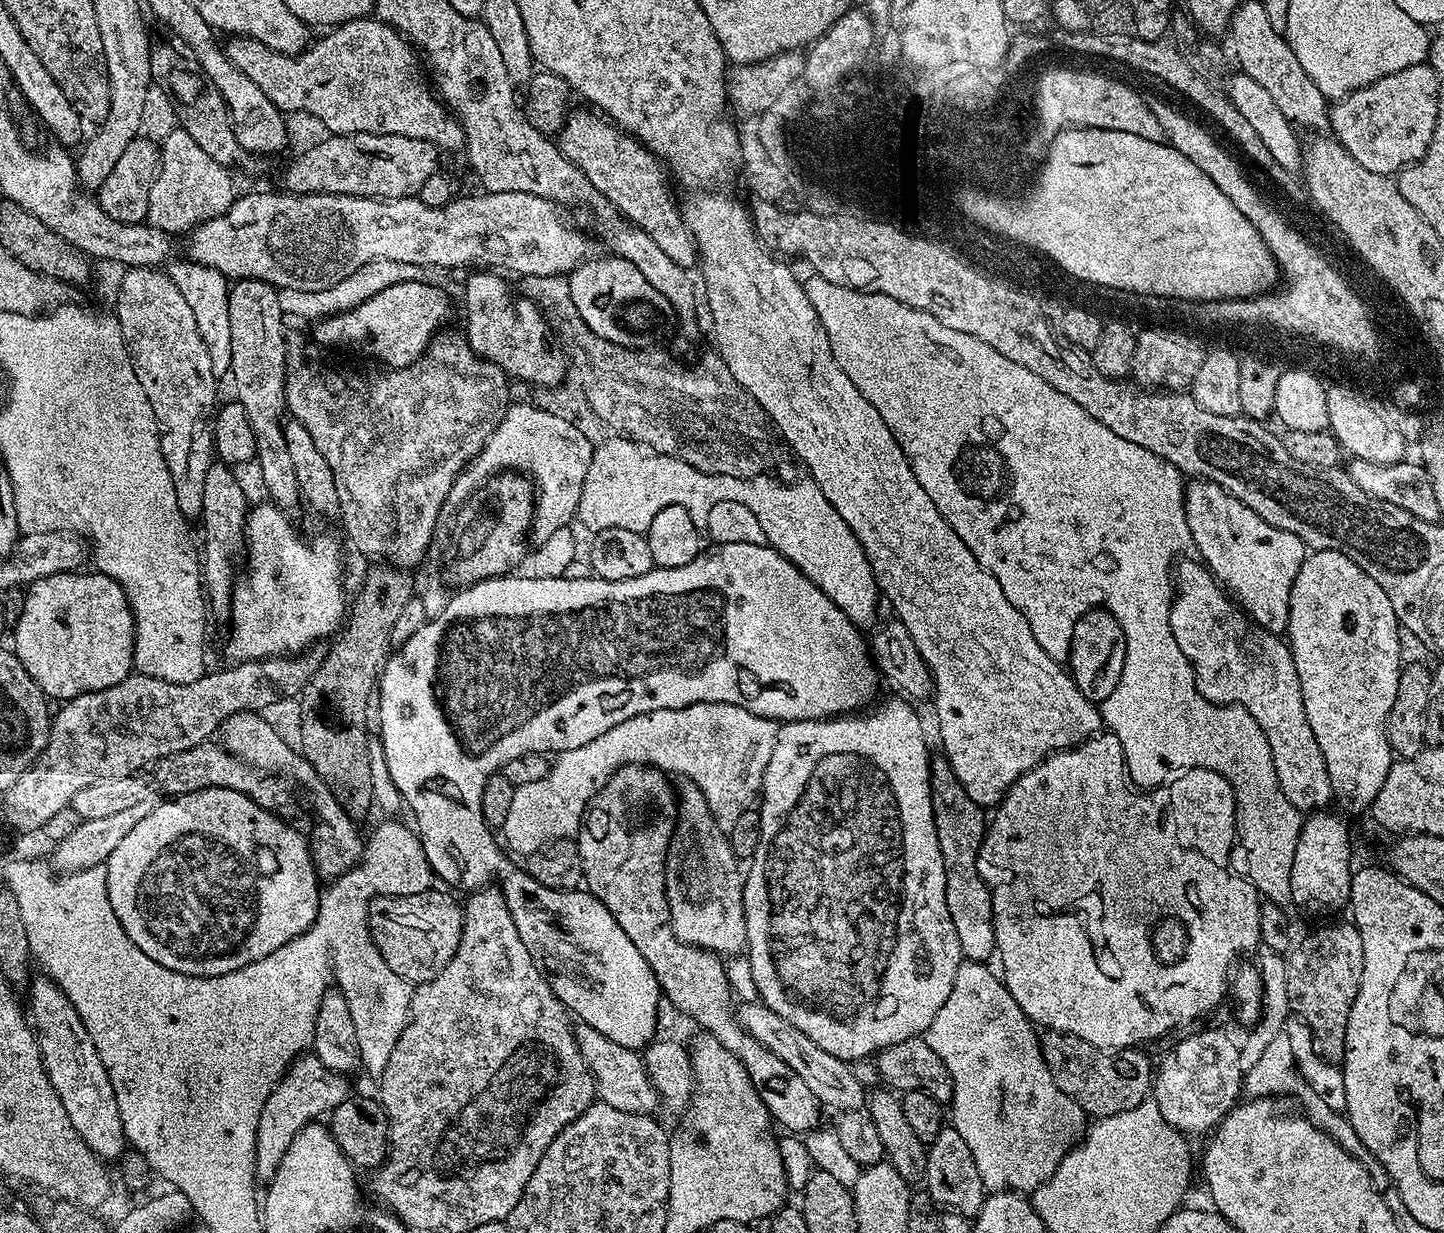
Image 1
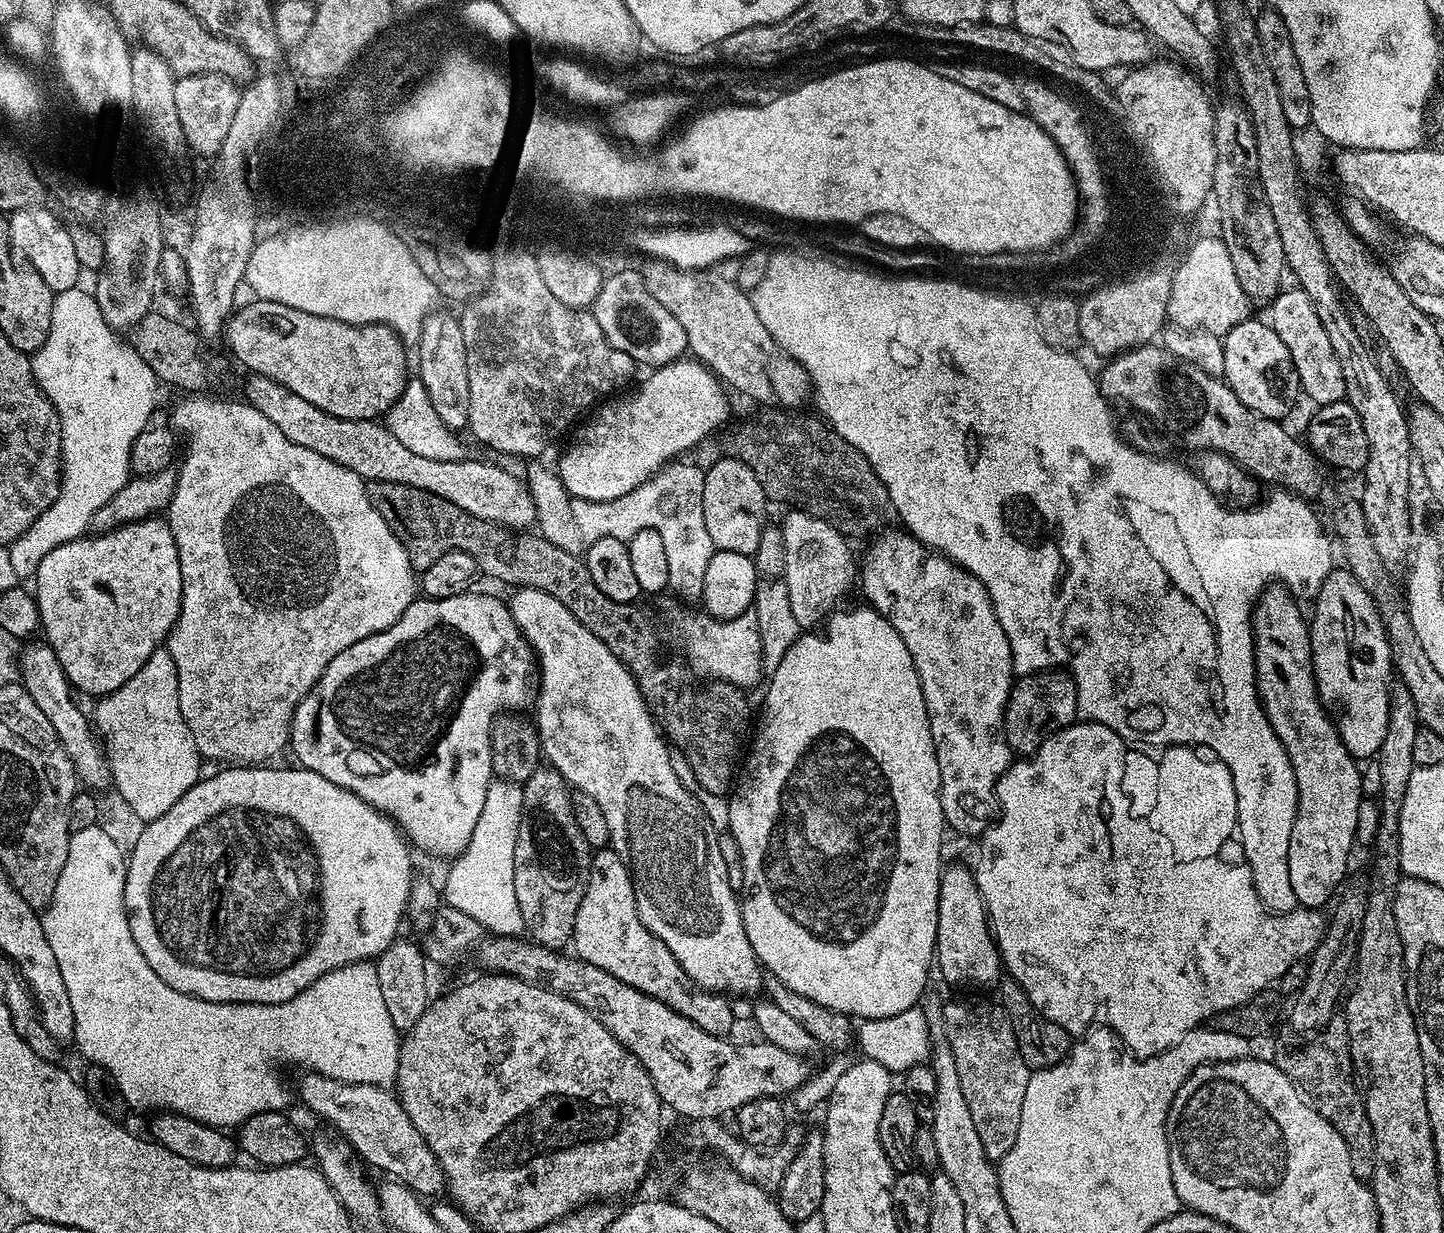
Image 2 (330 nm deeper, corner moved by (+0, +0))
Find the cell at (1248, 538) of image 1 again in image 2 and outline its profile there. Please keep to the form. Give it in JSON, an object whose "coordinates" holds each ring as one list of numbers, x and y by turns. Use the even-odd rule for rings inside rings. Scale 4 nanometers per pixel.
{"coordinates":[[1276,582,1265,588,1264,593,1256,601,1255,608,1252,609,1252,647,1256,650,1256,688,1260,692,1260,703,1264,705,1264,717,1274,726,1274,734,1282,742,1286,754,1290,758,1290,766,1294,766,1294,778,1298,786,1298,806,1296,807,1296,817,1294,818,1294,830,1290,830,1290,850,1288,851,1288,865,1290,866,1290,887,1294,889,1294,898,1297,905,1302,907,1314,907,1321,905,1328,892,1334,887,1345,883,1344,876,1349,875,1347,859,1356,843,1356,827,1358,826,1358,810,1362,799,1360,793,1360,768,1356,757,1350,755,1346,746,1342,742,1340,732,1336,728,1336,722,1328,715,1323,704,1320,703,1320,692,1316,688,1316,675,1312,669,1312,633,1309,621,1306,619,1306,612,1300,609,1301,601,1288,591,1283,583]]}

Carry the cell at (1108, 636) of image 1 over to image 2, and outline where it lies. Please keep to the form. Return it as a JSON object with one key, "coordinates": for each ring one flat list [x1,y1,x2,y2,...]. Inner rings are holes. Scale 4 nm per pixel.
{"coordinates":[[1064,670,1035,672,1033,676,1019,677,1013,683,1004,708,1004,737,1013,753,1021,757,1031,756,1048,736,1068,727,1077,719,1076,683]]}

